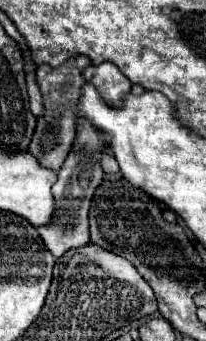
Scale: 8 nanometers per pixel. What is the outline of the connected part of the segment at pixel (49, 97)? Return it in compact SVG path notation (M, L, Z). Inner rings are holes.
M71 56L67 58L61 66L49 66L49 64L41 64L37 66L37 84L41 88L43 94L43 104L45 104L45 116L37 120L37 130L35 136L29 144L29 150L41 160L41 164L45 164L47 168L61 168L69 148L73 146L75 140L75 112L73 112L73 104L77 100L77 90L85 84L83 78L83 68L89 66L91 60L87 56Z

